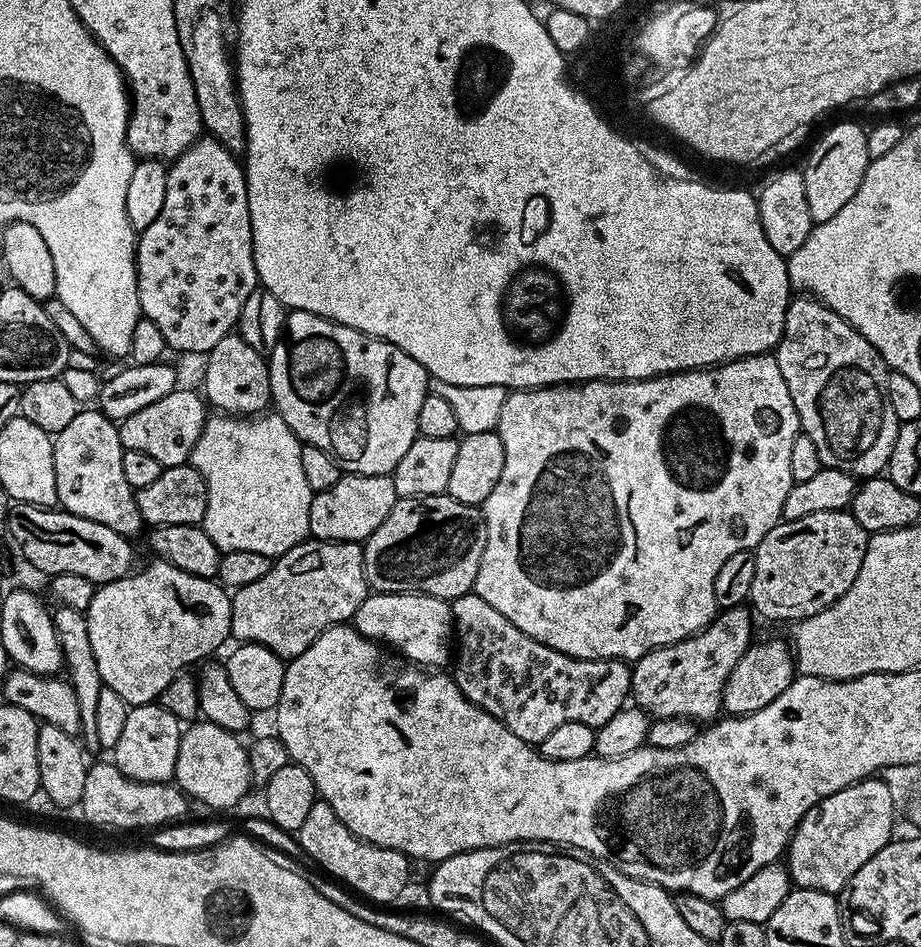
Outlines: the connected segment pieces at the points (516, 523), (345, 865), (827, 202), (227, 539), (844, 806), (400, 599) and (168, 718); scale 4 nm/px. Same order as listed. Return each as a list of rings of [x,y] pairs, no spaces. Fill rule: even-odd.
[[[775,355],[748,356],[744,360],[731,360],[725,364],[718,364],[714,368],[695,368],[689,372],[668,372],[665,376],[655,376],[645,380],[586,380],[583,384],[554,384],[550,388],[521,388],[509,391],[506,398],[506,406],[502,406],[502,418],[500,419],[499,434],[502,438],[502,446],[506,450],[506,466],[502,466],[502,478],[498,478],[498,486],[486,498],[482,505],[482,515],[486,526],[486,550],[482,550],[482,566],[478,566],[478,578],[475,591],[502,618],[510,618],[522,634],[530,634],[538,642],[550,646],[567,656],[574,658],[586,658],[587,660],[623,660],[635,662],[642,659],[650,650],[671,646],[687,636],[693,636],[700,632],[712,621],[718,609],[714,598],[714,578],[718,578],[718,570],[726,558],[739,552],[752,552],[766,538],[766,534],[775,524],[781,523],[784,514],[786,494],[792,489],[792,475],[790,474],[790,449],[794,446],[794,438],[801,435],[802,429],[798,410],[794,410],[794,398],[790,398],[790,386],[786,386],[786,378],[782,378],[782,370],[778,370],[778,362]]]
[[[317,799],[310,806],[307,818],[294,834],[300,839],[300,848],[320,868],[325,868],[331,879],[341,883],[355,895],[376,906],[392,906],[404,892],[408,884],[409,857],[398,850],[390,850],[382,846],[374,846],[362,838],[358,838],[334,814],[334,810],[322,799]]]
[[[836,124],[816,145],[802,165],[804,185],[806,186],[806,206],[810,206],[810,218],[813,225],[826,222],[858,194],[862,178],[870,163],[866,154],[867,131],[856,124]]]
[[[212,414],[205,419],[204,429],[194,446],[190,462],[202,474],[208,491],[202,527],[206,534],[210,534],[214,546],[218,546],[221,553],[255,550],[257,554],[279,558],[309,539],[310,502],[314,494],[310,486],[306,486],[301,443],[290,426],[286,426],[284,419],[275,414],[250,417]]]
[[[880,778],[860,780],[857,784],[851,784],[848,788],[830,794],[830,798],[822,798],[822,802],[815,804],[802,818],[786,849],[788,877],[796,888],[813,888],[819,892],[833,894],[843,893],[848,883],[857,879],[861,875],[859,872],[879,852],[883,853],[887,849],[893,839],[892,792],[882,781],[876,779]]]
[[[378,592],[358,606],[354,627],[366,638],[387,646],[403,659],[425,669],[440,670],[454,652],[452,605],[437,596],[421,592]]]
[[[159,702],[134,704],[126,714],[126,726],[118,737],[110,756],[116,768],[126,774],[126,778],[138,782],[167,784],[176,775],[178,750],[182,735],[182,722]]]

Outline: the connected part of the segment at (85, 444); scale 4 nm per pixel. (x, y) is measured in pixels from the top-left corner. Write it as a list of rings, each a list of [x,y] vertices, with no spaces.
[[[99,410],[77,411],[74,422],[70,422],[66,430],[55,433],[52,449],[59,507],[78,518],[102,522],[102,526],[110,526],[110,530],[118,530],[118,534],[136,538],[145,523],[138,510],[136,493],[122,471],[125,448],[120,441],[117,421]]]

